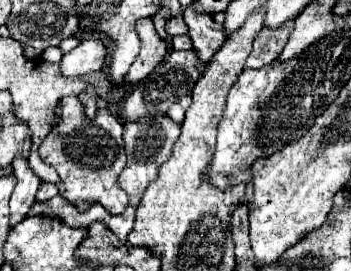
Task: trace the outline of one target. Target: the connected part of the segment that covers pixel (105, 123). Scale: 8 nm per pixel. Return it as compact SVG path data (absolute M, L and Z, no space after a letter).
M66 96L62 102L62 120L42 142L40 156L60 174L68 202L96 200L112 214L126 210L128 194L118 184L118 176L126 164L122 124L108 110L98 110L96 118L90 120L86 118L86 114L82 114L82 104L78 102L78 98Z

